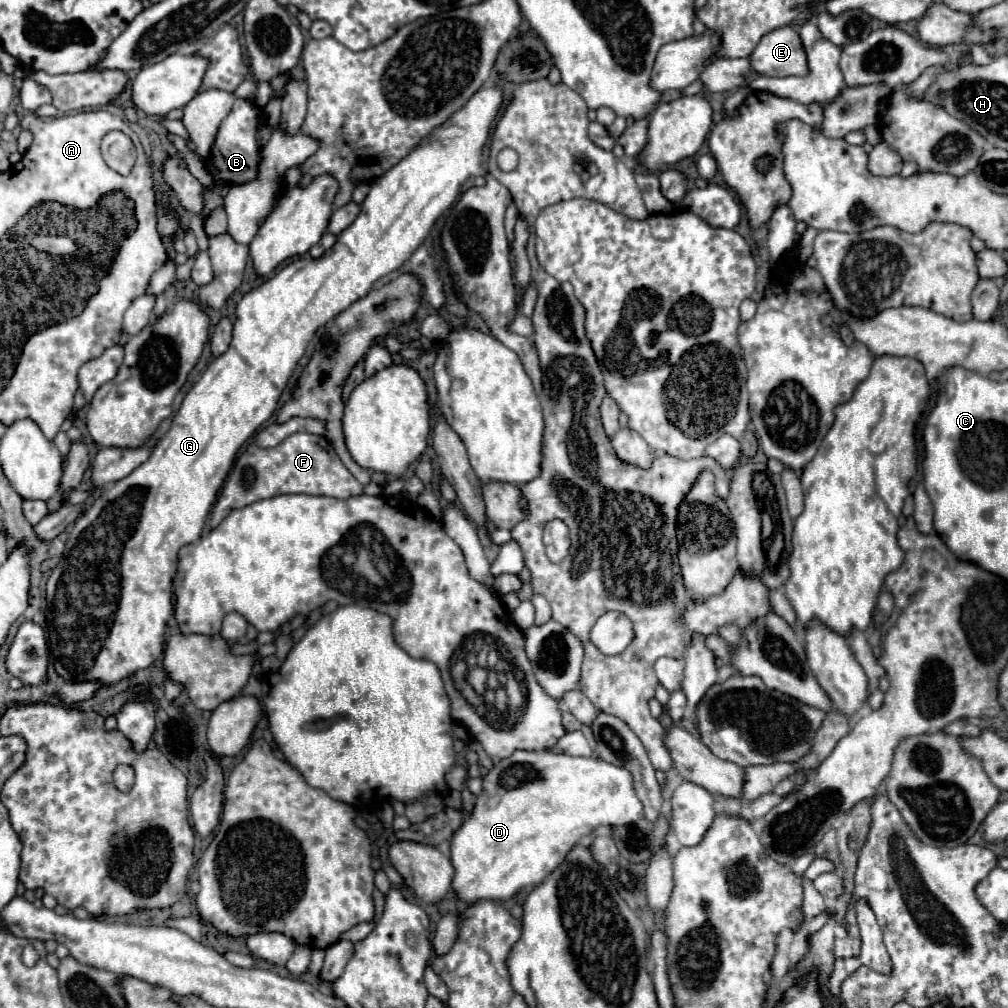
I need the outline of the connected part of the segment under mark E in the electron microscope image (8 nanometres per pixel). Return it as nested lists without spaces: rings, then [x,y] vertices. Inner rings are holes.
[[[788,25],[766,33],[750,53],[748,61],[760,75],[788,77],[808,73],[802,41],[798,33]]]

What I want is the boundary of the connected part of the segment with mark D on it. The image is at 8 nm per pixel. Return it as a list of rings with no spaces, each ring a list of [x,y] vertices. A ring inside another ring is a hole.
[[[542,749],[542,751],[514,751],[508,759],[502,759],[498,765],[494,765],[488,775],[484,777],[484,791],[482,795],[476,799],[474,811],[472,815],[462,823],[462,827],[454,833],[452,837],[452,865],[456,867],[456,875],[454,875],[454,891],[460,899],[464,901],[478,901],[478,899],[492,899],[492,901],[504,901],[510,899],[514,893],[518,893],[524,885],[540,885],[570,853],[570,849],[586,835],[590,835],[598,825],[632,825],[642,817],[642,803],[634,791],[634,781],[632,781],[632,773],[624,767],[612,765],[604,759],[598,757],[572,757],[566,753],[554,753],[550,749]]]

